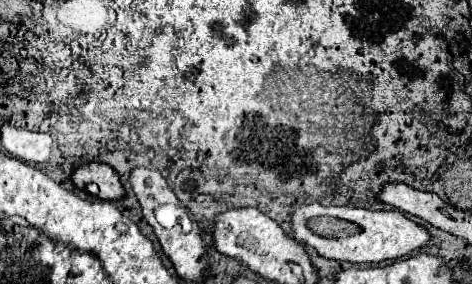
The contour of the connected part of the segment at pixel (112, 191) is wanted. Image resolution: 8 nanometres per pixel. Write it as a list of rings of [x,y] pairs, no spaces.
[[[88,163],[78,167],[72,175],[72,181],[78,189],[86,189],[86,185],[96,183],[100,187],[98,197],[104,201],[118,201],[126,197],[120,175],[106,163]]]

